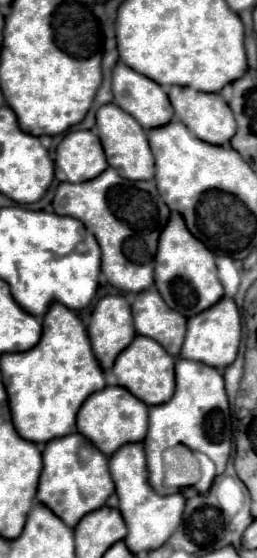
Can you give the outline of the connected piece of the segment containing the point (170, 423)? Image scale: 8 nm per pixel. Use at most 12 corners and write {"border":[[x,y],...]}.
{"border":[[178,357],[174,397],[150,407],[148,483],[176,443],[222,473],[232,423],[222,373]]}

